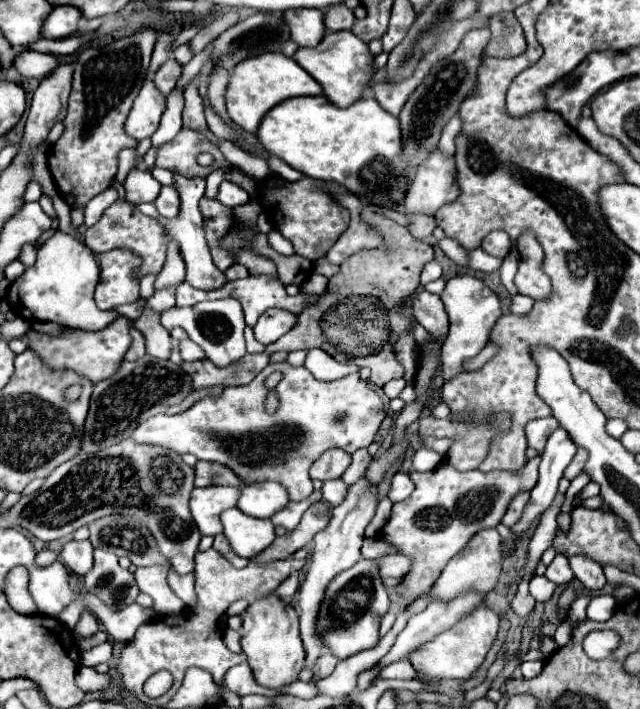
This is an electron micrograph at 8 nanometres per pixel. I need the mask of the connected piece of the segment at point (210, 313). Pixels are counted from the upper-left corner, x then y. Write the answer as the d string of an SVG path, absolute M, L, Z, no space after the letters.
M236 299L204 301L194 307L172 307L162 313L162 325L166 329L182 327L188 333L188 337L206 351L206 357L220 367L230 365L232 361L238 361L246 353L246 343L244 343L246 323L244 323L242 307Z

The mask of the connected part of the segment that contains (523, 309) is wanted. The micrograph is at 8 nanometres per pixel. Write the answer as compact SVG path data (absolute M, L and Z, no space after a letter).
M516 295L512 297L512 305L510 305L510 311L512 313L518 313L518 315L524 315L532 309L534 305L534 299L532 297L526 297L526 295Z

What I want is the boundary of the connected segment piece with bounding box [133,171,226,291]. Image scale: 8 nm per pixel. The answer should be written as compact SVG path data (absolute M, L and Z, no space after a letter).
M174 171L174 189L178 191L178 197L180 197L180 211L178 211L176 217L172 217L172 219L162 217L153 203L133 204L133 206L145 215L154 217L162 225L162 229L170 237L170 241L178 243L180 255L182 255L182 259L186 263L186 283L190 283L196 289L212 291L212 289L222 287L226 283L226 277L212 263L212 257L210 257L210 251L208 251L208 243L206 243L204 219L202 219L202 213L198 209L198 201L204 195L204 187L206 187L206 179L202 179L202 177L184 177L178 171Z

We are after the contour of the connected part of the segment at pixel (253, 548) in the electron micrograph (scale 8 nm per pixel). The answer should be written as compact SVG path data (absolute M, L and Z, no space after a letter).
M228 509L222 513L224 535L228 537L232 549L246 559L252 559L264 551L274 539L274 525L270 519L256 519L240 509Z

